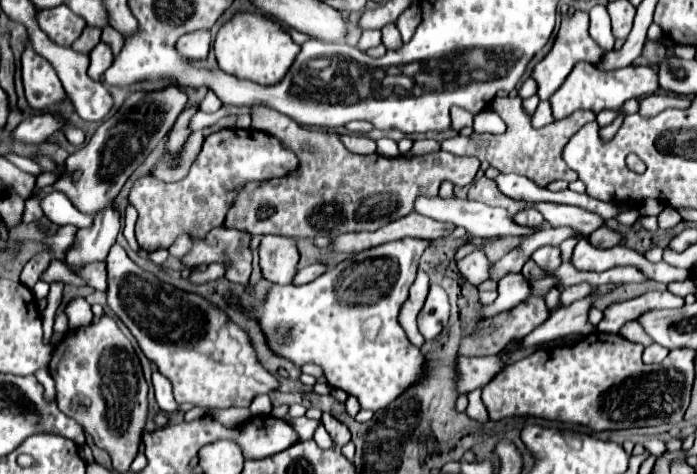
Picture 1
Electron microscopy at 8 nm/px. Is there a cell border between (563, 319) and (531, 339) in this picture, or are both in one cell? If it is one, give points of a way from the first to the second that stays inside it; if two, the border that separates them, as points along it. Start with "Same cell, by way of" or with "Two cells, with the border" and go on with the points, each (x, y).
Same cell, by way of (549, 330)

